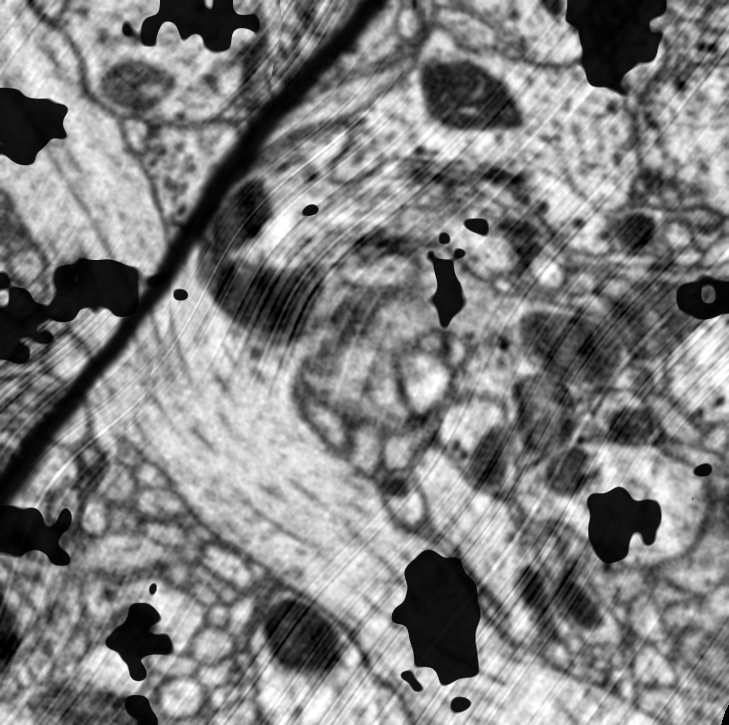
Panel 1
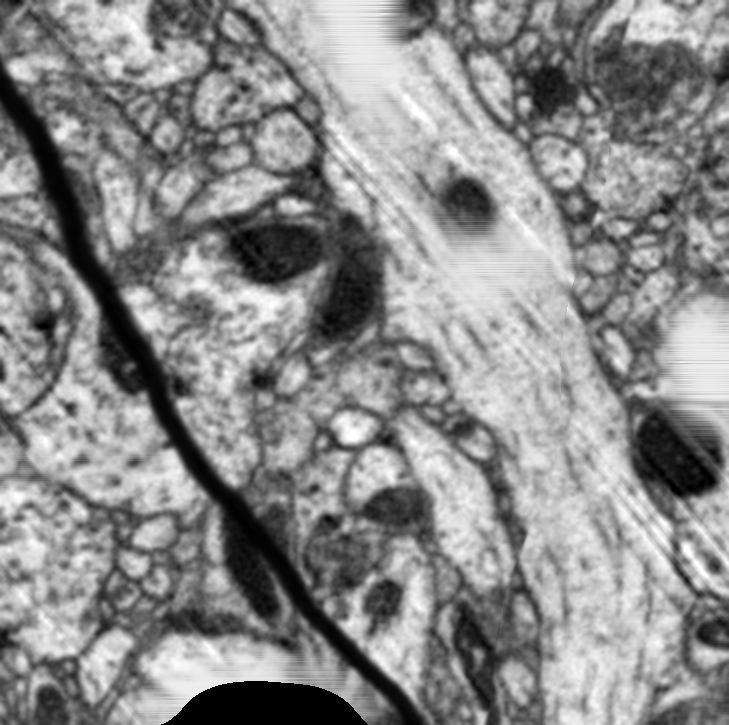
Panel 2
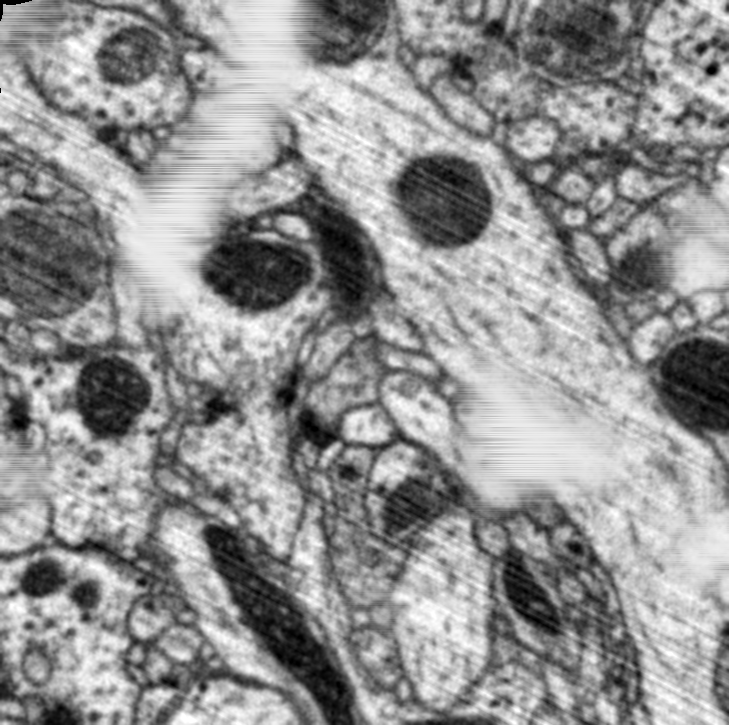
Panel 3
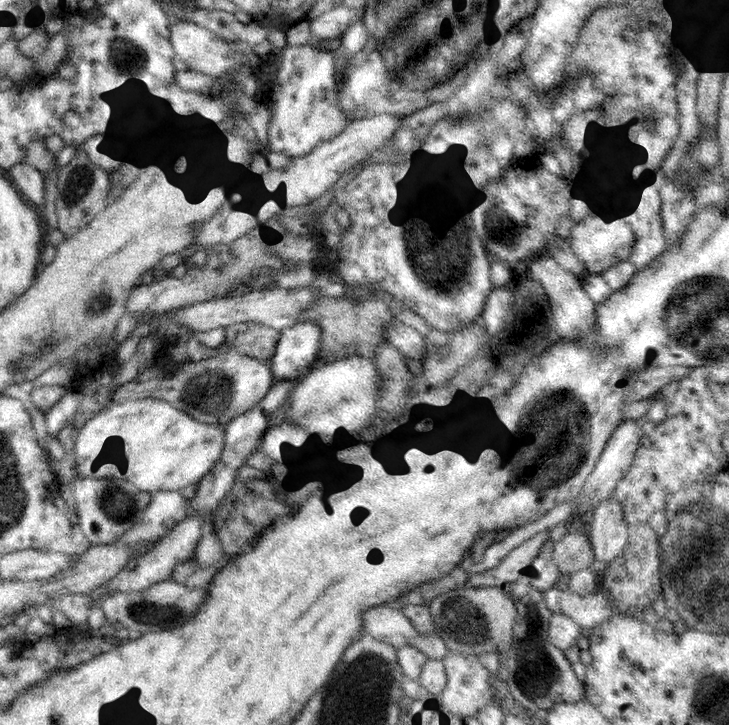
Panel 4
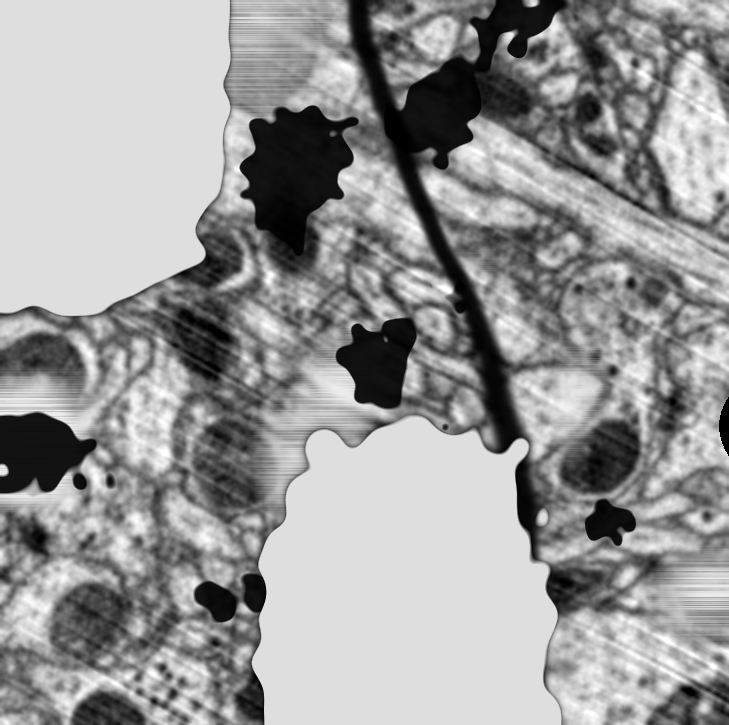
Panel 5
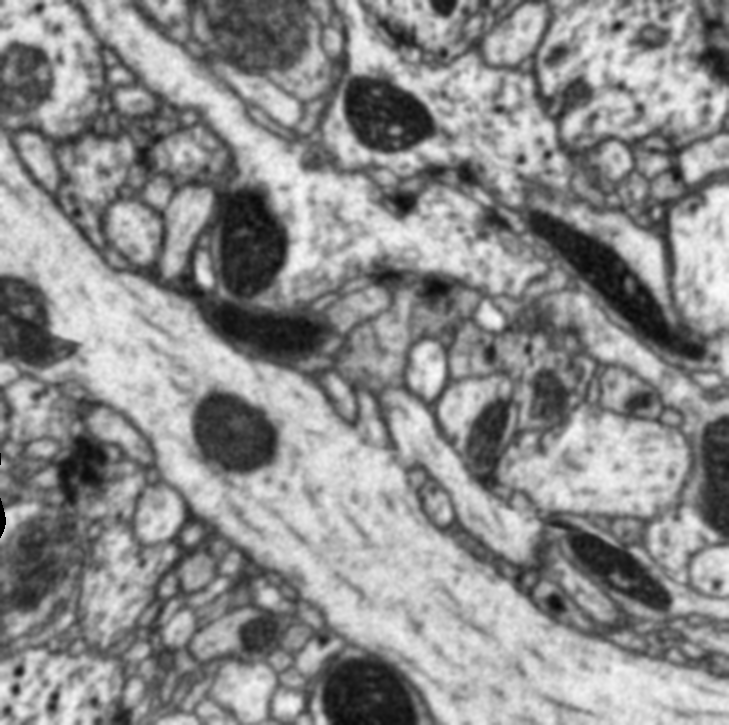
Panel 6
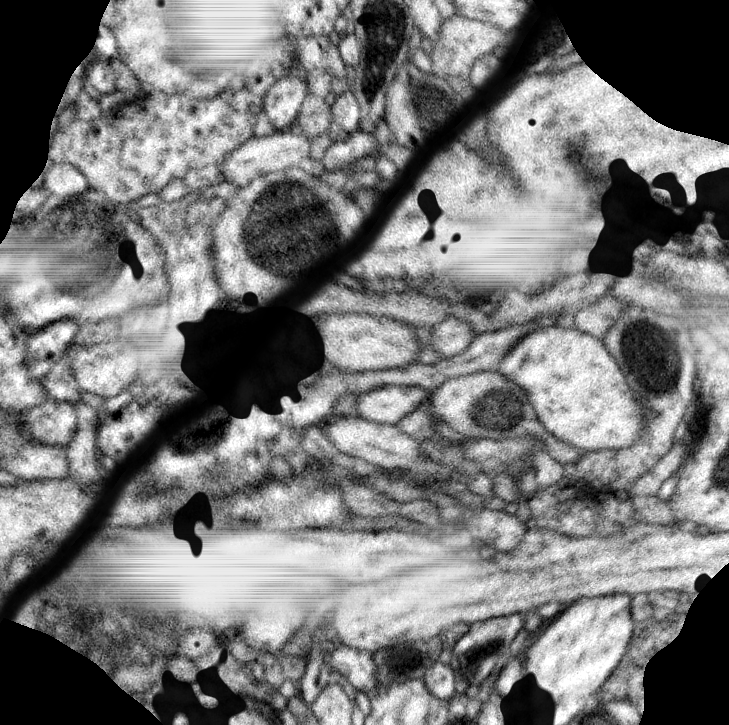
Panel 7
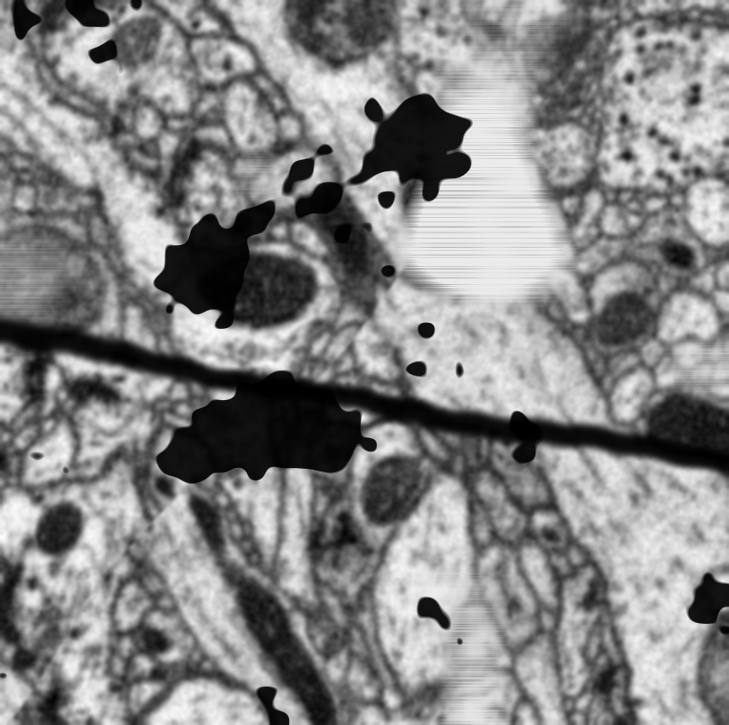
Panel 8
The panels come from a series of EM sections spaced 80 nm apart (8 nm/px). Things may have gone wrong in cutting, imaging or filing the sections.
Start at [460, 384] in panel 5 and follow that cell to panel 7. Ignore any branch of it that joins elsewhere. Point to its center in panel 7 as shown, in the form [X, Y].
[450, 339]

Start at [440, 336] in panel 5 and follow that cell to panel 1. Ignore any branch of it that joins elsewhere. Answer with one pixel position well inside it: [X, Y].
[426, 377]

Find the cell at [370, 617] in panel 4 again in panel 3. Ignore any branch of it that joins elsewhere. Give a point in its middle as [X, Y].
[646, 342]

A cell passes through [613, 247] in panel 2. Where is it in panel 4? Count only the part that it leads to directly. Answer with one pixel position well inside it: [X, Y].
[572, 552]

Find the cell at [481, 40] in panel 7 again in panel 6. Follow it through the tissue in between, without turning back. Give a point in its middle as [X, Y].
[247, 687]

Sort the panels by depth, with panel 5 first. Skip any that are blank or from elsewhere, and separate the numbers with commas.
5, 7, 4, 8, 3, 6, 2, 1

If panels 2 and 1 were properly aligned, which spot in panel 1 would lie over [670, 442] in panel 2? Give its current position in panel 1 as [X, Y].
[302, 636]

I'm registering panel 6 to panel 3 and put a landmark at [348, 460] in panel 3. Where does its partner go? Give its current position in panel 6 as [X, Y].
[462, 341]

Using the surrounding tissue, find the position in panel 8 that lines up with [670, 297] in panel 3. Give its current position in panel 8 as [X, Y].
[654, 340]

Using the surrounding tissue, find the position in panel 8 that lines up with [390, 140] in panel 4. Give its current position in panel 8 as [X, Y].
[153, 333]

